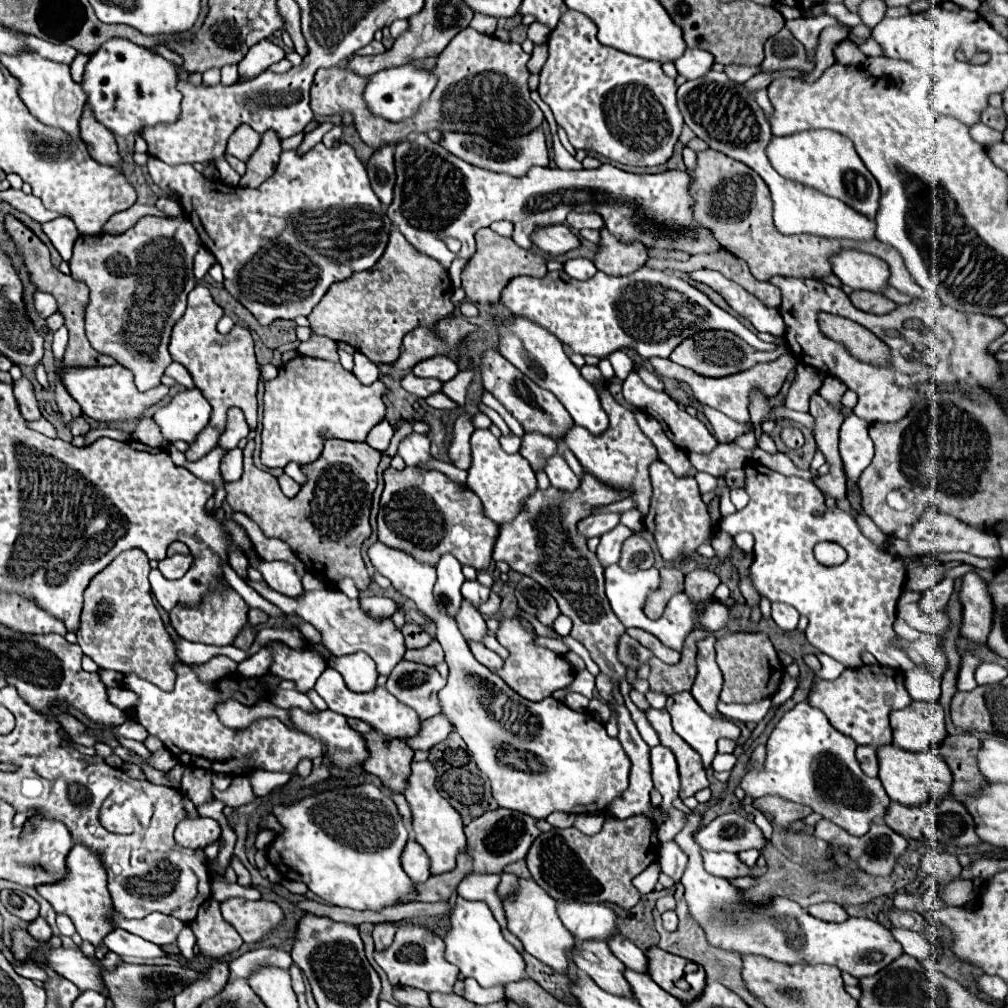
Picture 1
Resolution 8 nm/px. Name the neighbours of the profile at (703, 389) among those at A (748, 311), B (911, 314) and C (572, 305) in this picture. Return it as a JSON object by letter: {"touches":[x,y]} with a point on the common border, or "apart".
{"A":"apart","B":{"touches":[794,356]},"C":{"touches":[658,357]}}

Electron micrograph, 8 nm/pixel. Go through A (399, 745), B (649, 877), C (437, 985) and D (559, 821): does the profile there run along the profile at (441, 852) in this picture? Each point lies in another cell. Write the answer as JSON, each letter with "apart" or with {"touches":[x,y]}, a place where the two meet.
{"A":{"touches":[407,776]},"B":"apart","C":"apart","D":"apart"}

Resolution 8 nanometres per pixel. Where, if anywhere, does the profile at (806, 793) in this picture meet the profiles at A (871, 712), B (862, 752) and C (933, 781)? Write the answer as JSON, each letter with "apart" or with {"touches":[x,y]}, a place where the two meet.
{"A":{"touches":[830,723]},"B":{"touches":[859,765]},"C":{"touches":[883,788]}}

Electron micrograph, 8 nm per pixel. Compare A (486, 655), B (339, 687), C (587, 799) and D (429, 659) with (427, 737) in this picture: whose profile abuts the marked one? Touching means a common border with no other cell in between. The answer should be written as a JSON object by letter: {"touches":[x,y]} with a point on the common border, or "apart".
{"A":"apart","B":{"touches":[418,731]},"C":{"touches":[449,719]},"D":"apart"}

